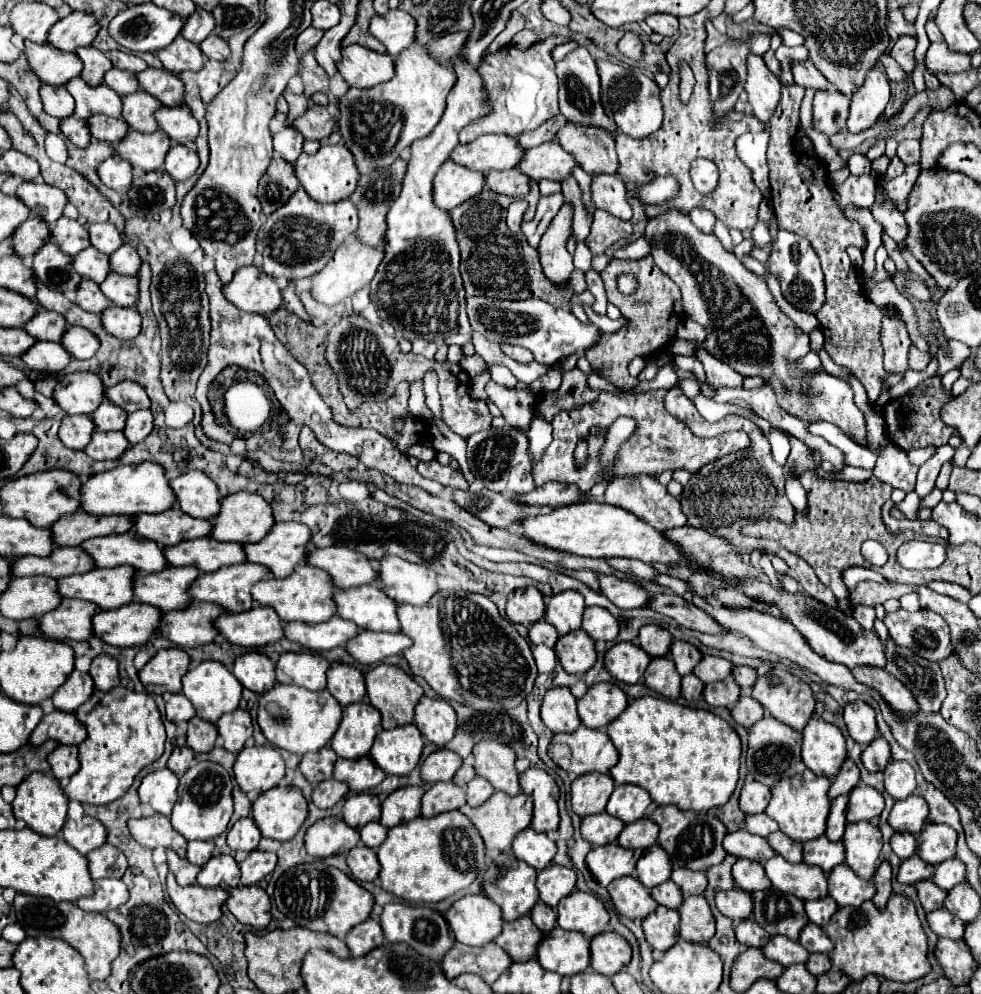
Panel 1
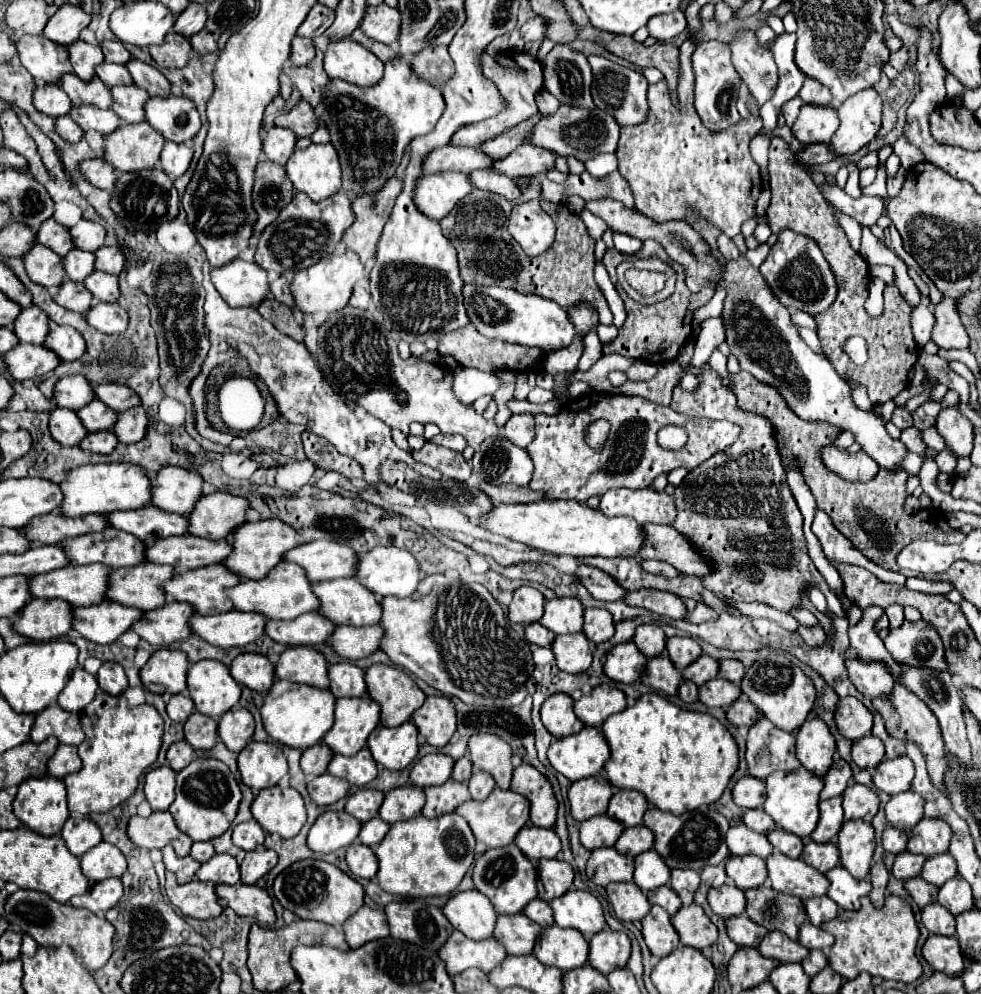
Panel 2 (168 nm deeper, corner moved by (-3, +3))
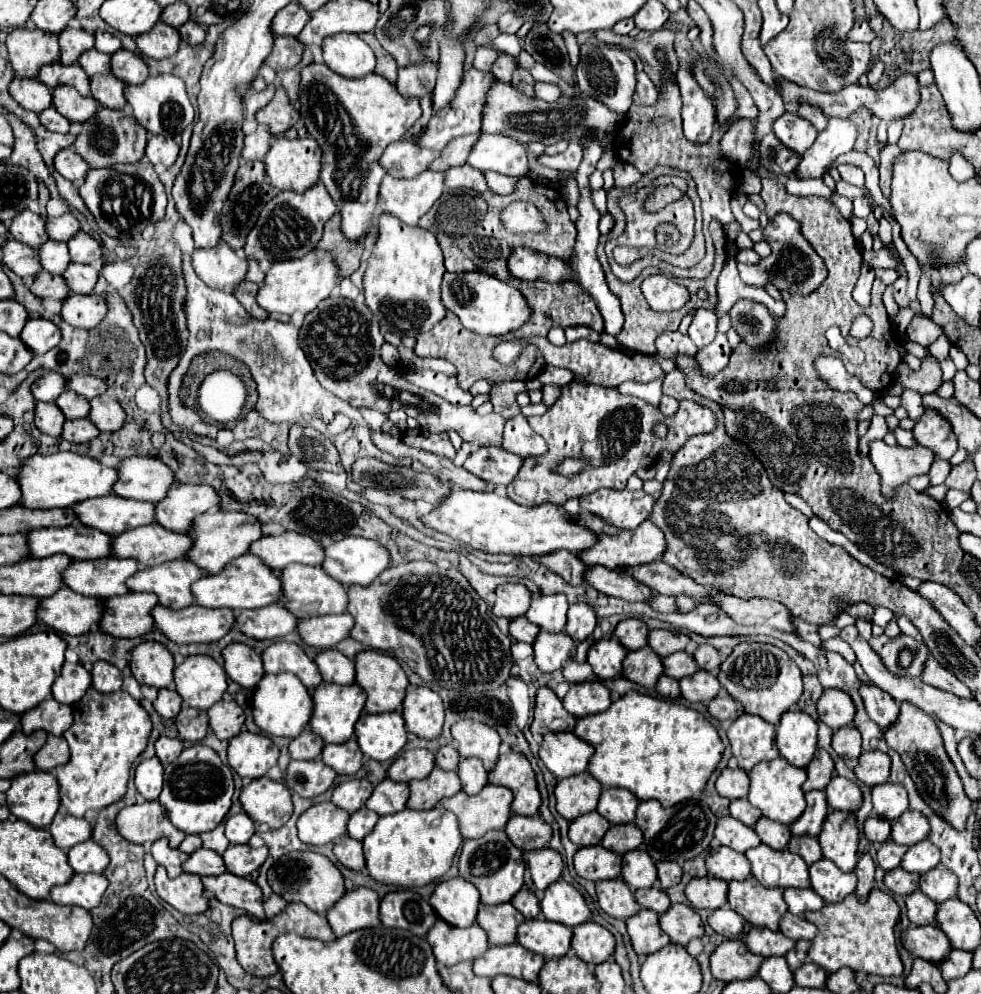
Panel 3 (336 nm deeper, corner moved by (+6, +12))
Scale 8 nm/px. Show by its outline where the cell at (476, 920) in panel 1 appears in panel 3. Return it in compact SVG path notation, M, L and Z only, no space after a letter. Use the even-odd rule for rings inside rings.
M459 876L439 882L429 902L441 920L457 928L469 928L475 924L479 910L479 894L471 882Z

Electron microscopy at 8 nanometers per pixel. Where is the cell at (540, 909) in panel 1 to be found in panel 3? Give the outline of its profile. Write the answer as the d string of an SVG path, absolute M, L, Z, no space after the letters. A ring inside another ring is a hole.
M523 888L523 890L519 890L513 898L511 898L511 904L529 920L529 918L537 918L539 916L539 898L533 894L533 892L529 892L527 888Z

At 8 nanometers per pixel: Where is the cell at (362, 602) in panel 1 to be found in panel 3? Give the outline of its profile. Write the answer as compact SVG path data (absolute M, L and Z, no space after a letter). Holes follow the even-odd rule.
M289 566L283 570L283 590L281 606L289 608L297 618L313 618L313 616L325 616L325 614L343 614L347 612L347 590L341 582L325 574L321 566Z

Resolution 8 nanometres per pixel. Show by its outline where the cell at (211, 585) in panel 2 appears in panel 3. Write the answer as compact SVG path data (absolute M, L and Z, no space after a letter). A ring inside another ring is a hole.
M173 560L153 568L139 570L129 578L127 586L133 592L153 592L159 596L159 604L169 608L185 608L195 604L191 584L203 578L205 572L193 564L193 560Z

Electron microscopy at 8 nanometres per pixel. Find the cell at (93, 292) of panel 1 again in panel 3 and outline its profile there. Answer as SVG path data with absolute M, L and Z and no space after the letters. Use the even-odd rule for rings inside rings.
M49 272L37 274L37 276L33 278L33 284L29 286L29 290L31 290L33 294L37 294L39 298L49 296L49 298L55 298L55 300L59 300L59 302L63 302L63 300L71 294L71 290L69 290L65 278L63 278L63 276L51 276Z

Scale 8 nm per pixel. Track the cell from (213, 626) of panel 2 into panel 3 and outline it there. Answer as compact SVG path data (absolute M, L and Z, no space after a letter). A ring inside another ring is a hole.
M167 606L153 608L155 626L177 644L201 644L221 640L235 624L235 612L227 608L209 610L205 606L189 606L173 610Z

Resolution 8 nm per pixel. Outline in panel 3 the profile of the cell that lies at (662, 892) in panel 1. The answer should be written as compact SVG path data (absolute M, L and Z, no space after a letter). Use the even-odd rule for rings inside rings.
M639 888L635 892L635 900L641 904L641 908L649 908L659 914L663 914L671 906L669 896L659 888Z

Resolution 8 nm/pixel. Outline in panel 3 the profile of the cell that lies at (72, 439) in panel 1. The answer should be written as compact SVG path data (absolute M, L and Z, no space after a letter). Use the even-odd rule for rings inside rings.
M37 402L35 408L35 426L49 436L61 436L65 424L63 412L55 406L55 402Z

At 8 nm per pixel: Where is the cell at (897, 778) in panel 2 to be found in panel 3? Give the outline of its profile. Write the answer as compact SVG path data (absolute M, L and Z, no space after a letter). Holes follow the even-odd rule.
M863 752L855 764L857 778L867 786L885 784L891 774L891 758L885 752Z

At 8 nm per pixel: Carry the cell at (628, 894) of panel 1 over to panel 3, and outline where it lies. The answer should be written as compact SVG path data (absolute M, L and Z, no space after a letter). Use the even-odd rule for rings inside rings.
M621 878L597 882L597 900L603 912L621 920L627 920L641 910L641 906L637 906L637 900L633 898L631 888L625 886Z

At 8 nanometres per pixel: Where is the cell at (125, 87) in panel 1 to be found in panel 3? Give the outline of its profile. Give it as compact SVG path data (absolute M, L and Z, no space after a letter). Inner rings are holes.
M87 50L85 54L81 54L81 60L79 64L85 68L85 72L89 76L95 76L95 74L109 74L111 72L111 56L109 54L103 54L99 50Z

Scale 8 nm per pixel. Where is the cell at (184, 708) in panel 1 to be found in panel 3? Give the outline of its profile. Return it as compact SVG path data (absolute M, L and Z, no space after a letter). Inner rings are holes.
M163 688L163 690L159 690L159 696L153 702L153 706L161 718L165 718L165 720L175 718L181 710L181 696L173 688Z

